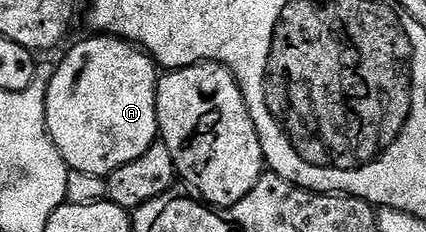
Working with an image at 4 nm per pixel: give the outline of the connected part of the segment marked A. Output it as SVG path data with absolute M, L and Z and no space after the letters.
M91 36L79 42L60 61L47 90L47 131L68 167L76 175L106 179L121 164L137 160L159 138L157 88L161 77L157 63L133 42L110 36Z

